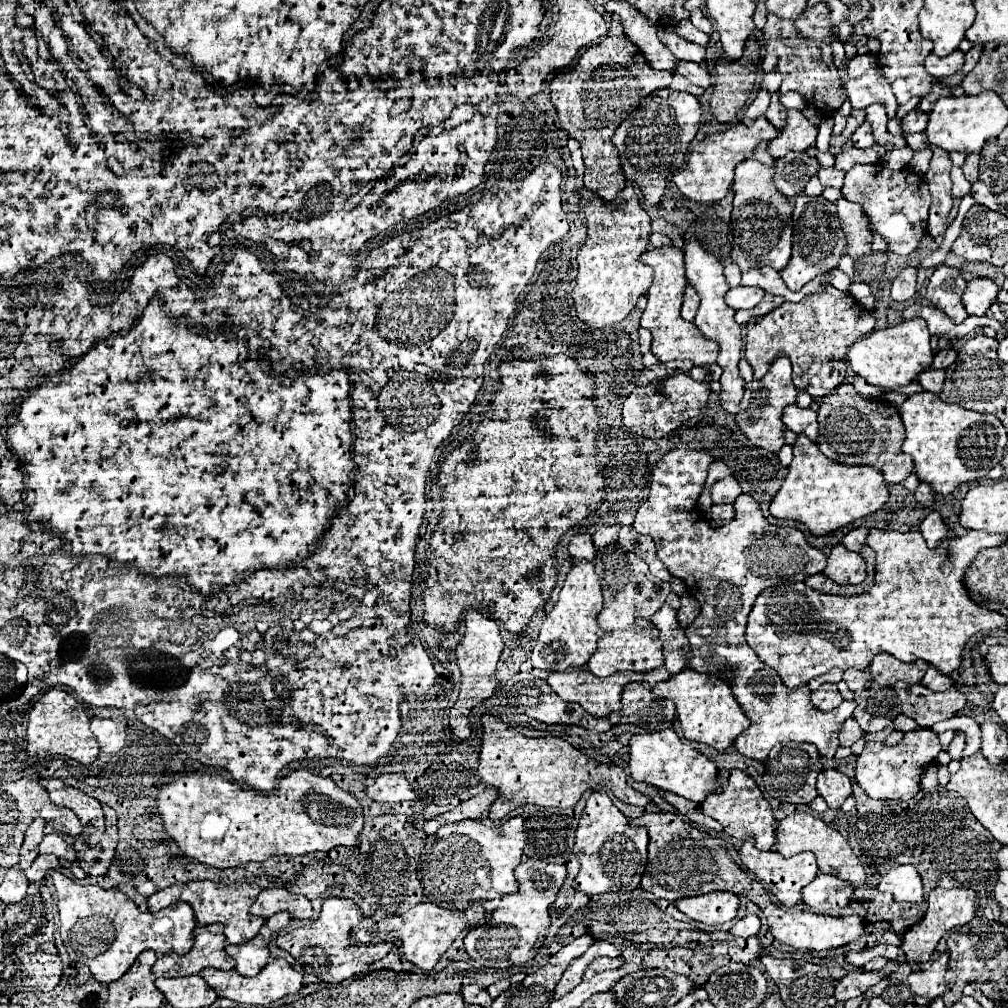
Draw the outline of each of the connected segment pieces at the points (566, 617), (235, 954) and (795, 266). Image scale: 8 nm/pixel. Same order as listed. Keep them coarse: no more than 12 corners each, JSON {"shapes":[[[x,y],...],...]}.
{"shapes":[[[576,563],[542,621],[534,667],[588,663],[602,629],[602,589]],[[262,935],[242,945],[228,945],[236,971],[256,977],[270,961]],[[798,195],[792,259],[780,271],[798,291],[838,267],[848,235],[836,205]]]}

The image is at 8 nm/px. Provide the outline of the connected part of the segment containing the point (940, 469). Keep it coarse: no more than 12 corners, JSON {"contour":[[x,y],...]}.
{"contour":[[910,395],[902,451],[942,495],[986,477],[1006,431],[994,415]]}

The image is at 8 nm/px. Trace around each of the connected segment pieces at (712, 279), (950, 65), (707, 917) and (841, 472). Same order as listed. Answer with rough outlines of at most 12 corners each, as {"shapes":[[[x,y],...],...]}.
{"shapes":[[[684,245],[686,279],[700,295],[694,325],[720,345],[720,405],[738,415],[744,381],[736,311],[720,261]],[[956,49],[948,57],[930,53],[926,71],[942,79],[960,71],[964,53]],[[716,891],[674,903],[706,925],[736,917],[738,895]],[[798,435],[770,515],[826,535],[878,511],[882,471]]]}

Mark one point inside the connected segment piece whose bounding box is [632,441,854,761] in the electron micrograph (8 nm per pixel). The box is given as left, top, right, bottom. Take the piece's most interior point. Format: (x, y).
(725, 569)

